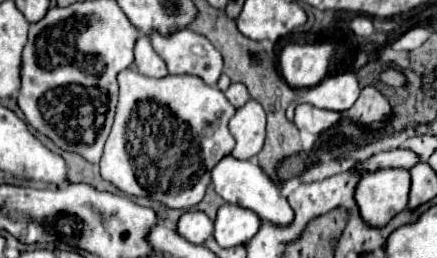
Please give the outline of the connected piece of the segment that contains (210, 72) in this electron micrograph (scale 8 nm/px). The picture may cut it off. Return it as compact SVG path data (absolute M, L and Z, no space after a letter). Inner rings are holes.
M183 28L183 30L173 30L171 34L163 36L159 30L151 30L149 34L149 42L153 46L153 50L165 60L169 74L191 74L191 76L199 76L205 84L215 86L219 76L221 76L221 68L223 68L223 60L219 50L201 34Z

